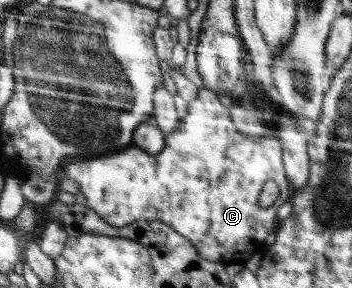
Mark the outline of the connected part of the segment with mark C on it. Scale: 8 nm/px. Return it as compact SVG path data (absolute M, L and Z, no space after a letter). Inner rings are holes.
M200 89L191 101L187 115L180 126L164 134L165 149L157 155L149 155L139 147L119 151L115 155L99 156L97 159L73 160L64 167L67 177L79 184L79 189L87 198L86 204L112 227L127 227L135 222L158 220L168 224L181 235L186 236L206 260L223 263L245 264L254 253L262 248L267 235L275 227L277 209L291 197L289 182L285 179L281 163L281 145L273 133L261 139L249 139L241 135L235 125L231 125L229 111L215 99L215 93ZM266 181L275 181L280 193L273 205L260 208L257 199Z

